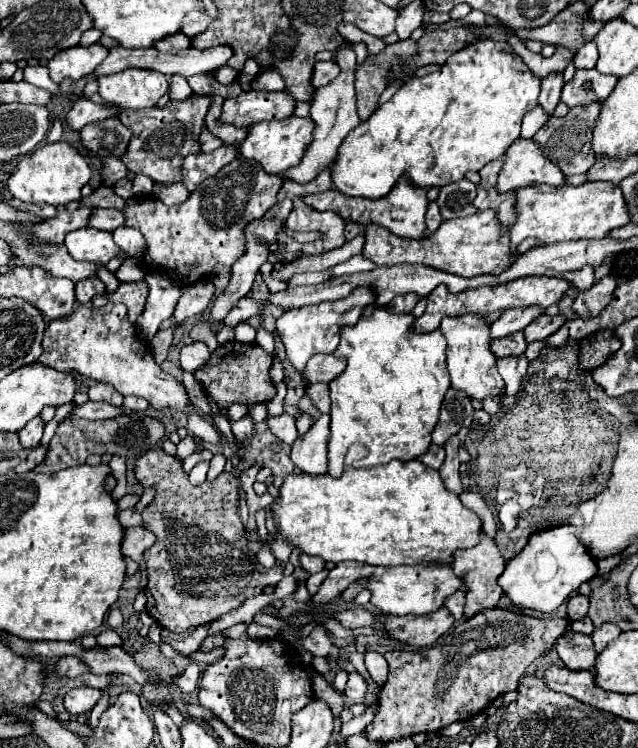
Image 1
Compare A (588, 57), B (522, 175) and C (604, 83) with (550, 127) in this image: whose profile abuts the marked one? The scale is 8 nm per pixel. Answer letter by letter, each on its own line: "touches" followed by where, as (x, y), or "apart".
A: apart
B: touches (549, 157)
C: touches (586, 105)

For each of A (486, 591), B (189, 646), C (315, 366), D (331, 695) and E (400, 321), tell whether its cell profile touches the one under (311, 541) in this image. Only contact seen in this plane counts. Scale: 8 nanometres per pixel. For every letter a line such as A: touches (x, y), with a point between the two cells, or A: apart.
A: touches (465, 548)
B: apart
C: apart
D: apart
E: touches (384, 463)

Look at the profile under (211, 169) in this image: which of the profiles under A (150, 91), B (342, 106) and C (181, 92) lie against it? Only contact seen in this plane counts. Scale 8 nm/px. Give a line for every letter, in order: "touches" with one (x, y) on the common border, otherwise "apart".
A: apart
B: apart
C: apart

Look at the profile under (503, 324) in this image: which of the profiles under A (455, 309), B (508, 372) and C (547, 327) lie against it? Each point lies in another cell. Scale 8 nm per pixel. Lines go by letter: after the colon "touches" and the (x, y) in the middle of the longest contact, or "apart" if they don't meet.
A: touches (518, 307)
B: apart
C: touches (532, 320)

